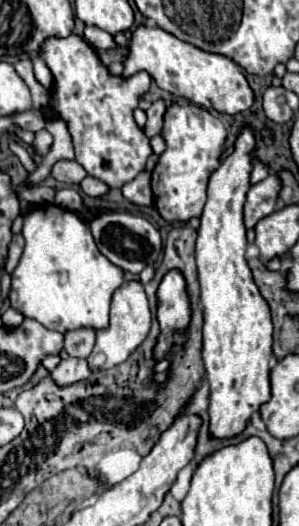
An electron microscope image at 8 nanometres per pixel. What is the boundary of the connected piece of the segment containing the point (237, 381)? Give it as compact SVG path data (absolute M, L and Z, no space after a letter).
M244 128L236 140L236 150L212 174L208 184L208 202L196 240L196 264L200 278L200 300L204 306L204 346L202 360L210 386L210 428L212 438L238 436L252 414L270 400L270 356L272 356L272 320L266 300L260 296L252 272L246 264L246 228L242 206L250 190L252 150L256 132Z

